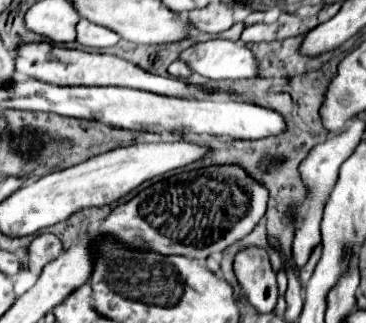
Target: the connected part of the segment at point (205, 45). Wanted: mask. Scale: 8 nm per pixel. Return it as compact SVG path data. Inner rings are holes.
M223 38L197 42L179 54L193 72L211 80L237 80L257 76L253 52L241 44Z

